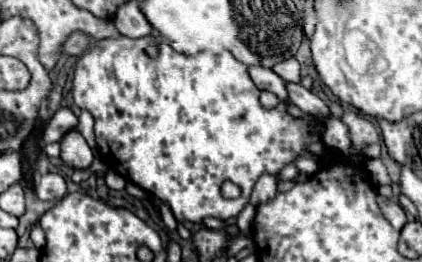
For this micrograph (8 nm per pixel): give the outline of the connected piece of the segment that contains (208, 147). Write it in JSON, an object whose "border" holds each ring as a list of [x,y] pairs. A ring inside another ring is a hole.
{"border":[[[152,37],[96,41],[92,49],[76,61],[72,95],[74,103],[80,109],[88,109],[94,117],[100,159],[124,179],[166,201],[180,223],[202,223],[204,217],[216,217],[222,221],[238,217],[260,175],[278,175],[298,157],[312,157],[308,145],[320,141],[322,135],[310,133],[310,121],[288,113],[288,99],[280,101],[274,109],[264,109],[248,67],[236,61],[230,53],[186,57],[176,53],[168,43],[160,43],[160,55],[150,59],[144,53],[144,47],[150,43]],[[224,181],[238,185],[242,195],[238,199],[224,199],[220,191]]]}

